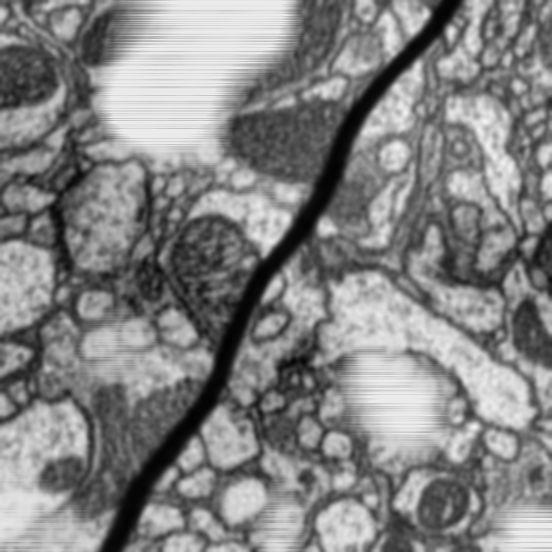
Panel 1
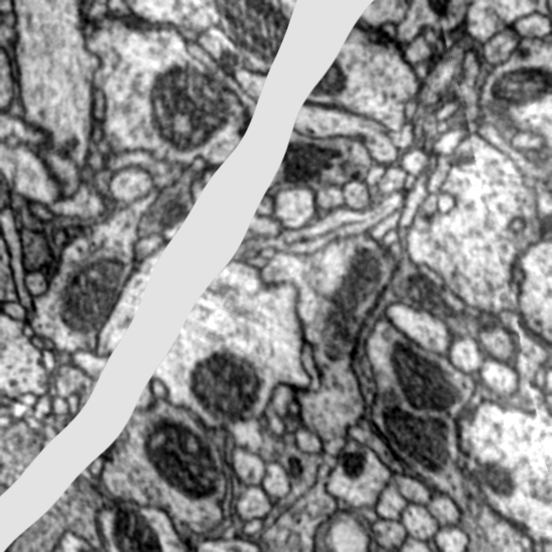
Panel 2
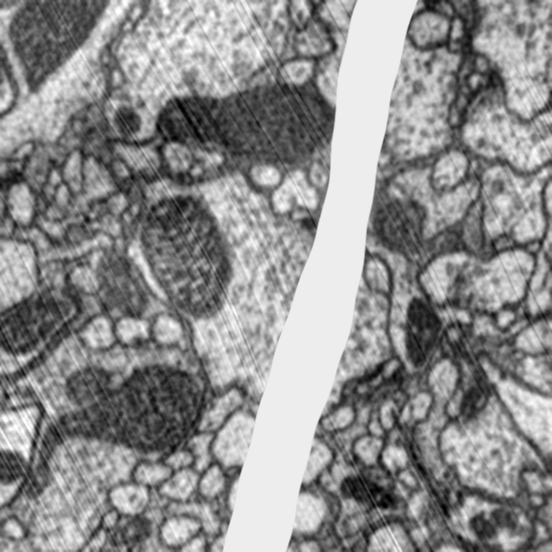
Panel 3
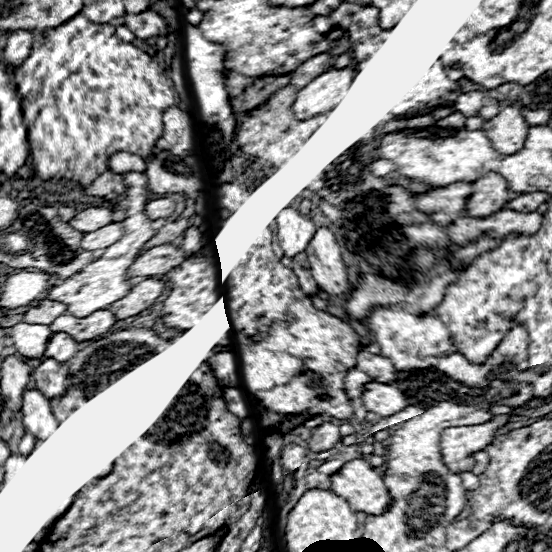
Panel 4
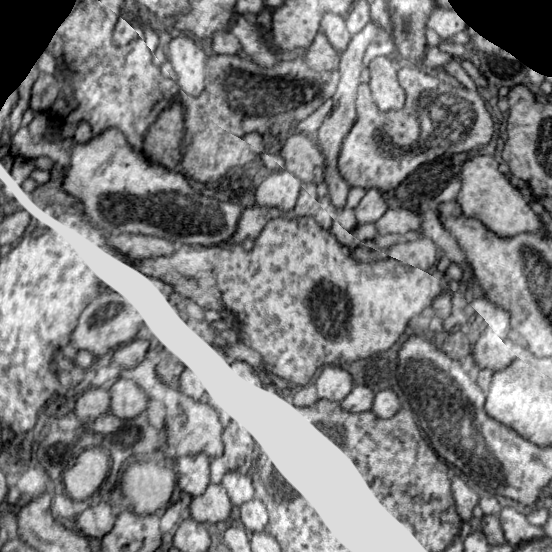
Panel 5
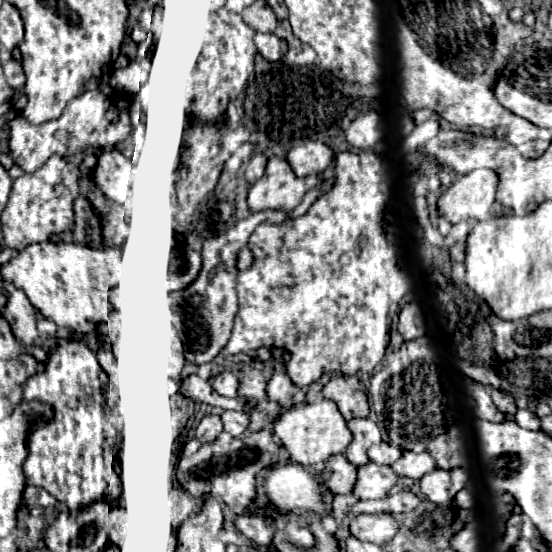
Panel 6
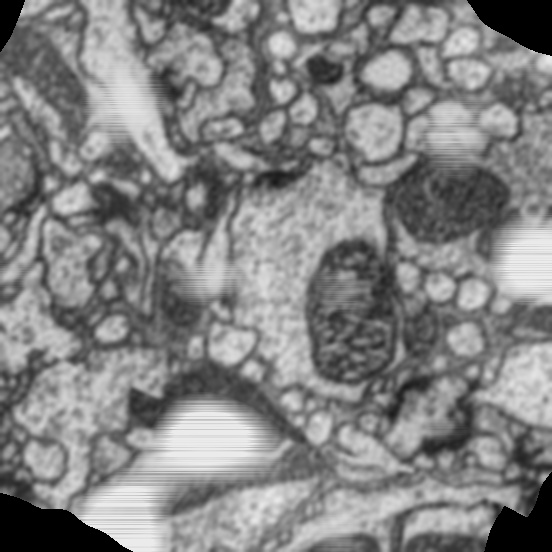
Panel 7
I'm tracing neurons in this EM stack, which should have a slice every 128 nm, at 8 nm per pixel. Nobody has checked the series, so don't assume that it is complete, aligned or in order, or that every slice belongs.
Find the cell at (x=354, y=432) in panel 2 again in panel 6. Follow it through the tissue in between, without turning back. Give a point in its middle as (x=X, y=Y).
(x=353, y=404)

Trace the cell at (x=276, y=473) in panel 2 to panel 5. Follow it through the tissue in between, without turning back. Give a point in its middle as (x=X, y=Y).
(x=128, y=402)

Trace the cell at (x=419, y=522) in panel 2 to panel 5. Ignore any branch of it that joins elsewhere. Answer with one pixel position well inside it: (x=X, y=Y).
(x=215, y=507)

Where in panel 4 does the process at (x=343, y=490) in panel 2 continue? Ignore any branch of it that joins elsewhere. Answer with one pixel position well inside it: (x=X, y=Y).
(x=90, y=289)

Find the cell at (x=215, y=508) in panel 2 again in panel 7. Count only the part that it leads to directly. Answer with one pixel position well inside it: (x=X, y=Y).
(x=235, y=96)

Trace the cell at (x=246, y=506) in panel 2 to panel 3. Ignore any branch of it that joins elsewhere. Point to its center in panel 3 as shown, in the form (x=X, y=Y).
(x=393, y=457)

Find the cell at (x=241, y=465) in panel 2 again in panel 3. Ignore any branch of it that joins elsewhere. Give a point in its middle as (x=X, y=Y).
(x=388, y=411)

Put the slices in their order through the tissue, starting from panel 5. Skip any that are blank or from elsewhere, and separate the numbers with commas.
5, 4, 6, 3, 7, 1, 2

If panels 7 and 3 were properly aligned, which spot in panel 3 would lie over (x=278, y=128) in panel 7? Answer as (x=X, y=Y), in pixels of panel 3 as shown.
(x=379, y=423)

